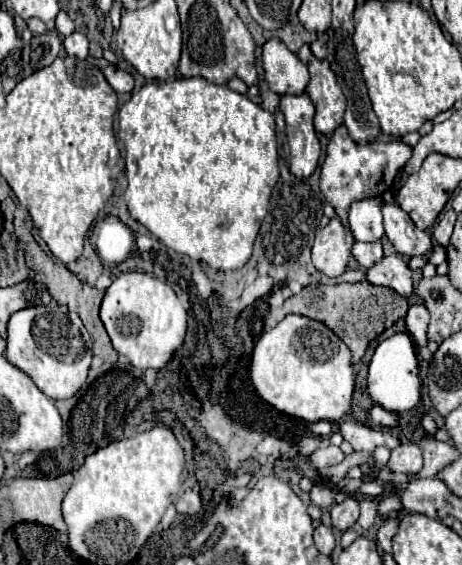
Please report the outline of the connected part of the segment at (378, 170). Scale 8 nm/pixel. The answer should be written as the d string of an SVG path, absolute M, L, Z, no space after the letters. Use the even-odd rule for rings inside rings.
M341 125L331 135L331 139L327 143L325 161L323 161L323 167L321 167L321 193L335 207L341 221L347 223L349 203L353 203L353 199L379 195L379 191L387 192L392 189L393 179L395 179L397 171L403 169L405 163L409 161L411 151L413 149L409 145L405 145L403 141L399 141L399 139L361 147L349 137L347 127Z

